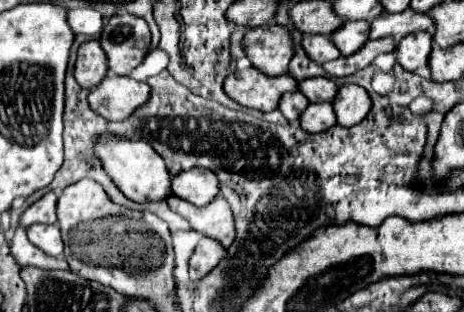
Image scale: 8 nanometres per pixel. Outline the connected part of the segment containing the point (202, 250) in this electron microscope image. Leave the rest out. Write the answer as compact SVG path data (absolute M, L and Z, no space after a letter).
M203 237L195 249L195 253L189 259L189 277L191 279L203 279L209 271L213 271L223 259L225 259L225 249L221 243Z

